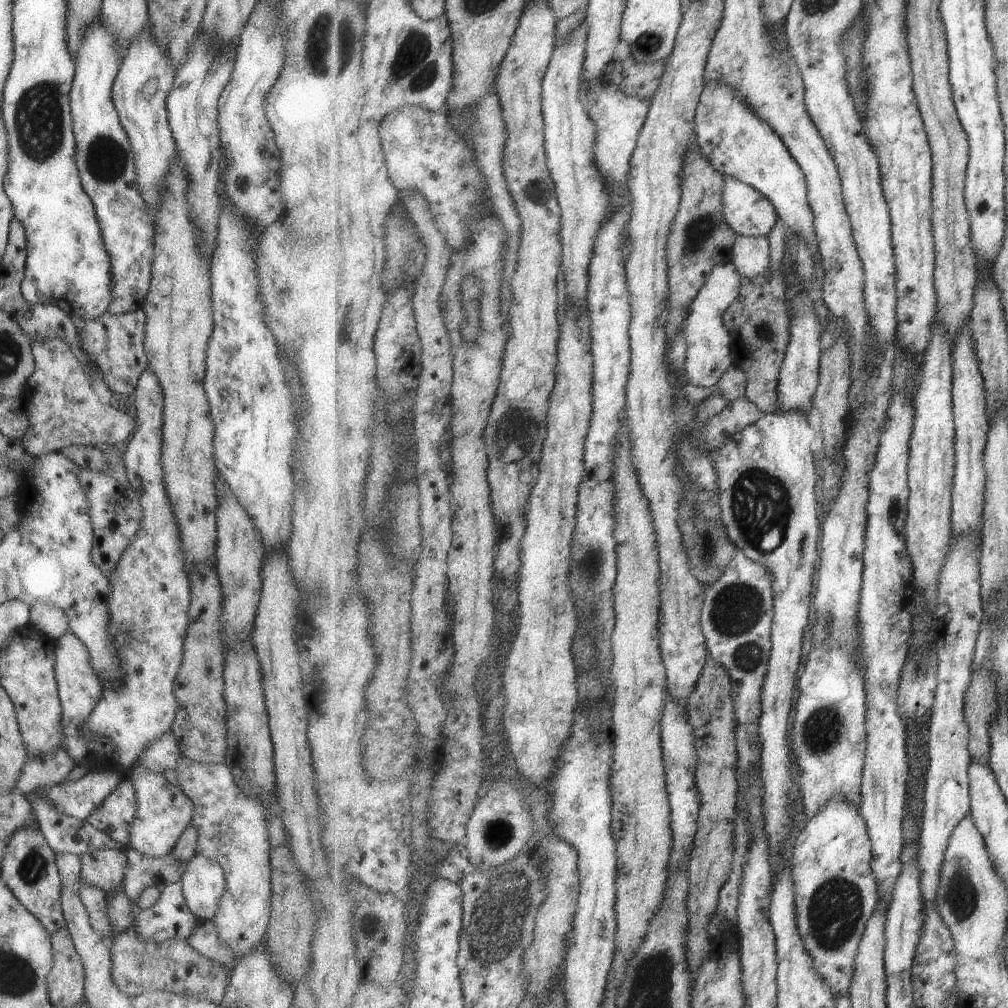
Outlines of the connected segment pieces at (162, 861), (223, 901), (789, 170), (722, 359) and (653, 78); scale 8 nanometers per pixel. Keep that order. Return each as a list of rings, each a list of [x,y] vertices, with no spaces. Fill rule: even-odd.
[[[125,849],[125,868],[121,888],[137,912],[134,900],[145,887],[163,886],[166,882],[174,883],[185,874],[185,861],[176,861],[171,854],[162,857],[148,857],[135,849]]]
[[[179,755],[174,771],[178,788],[193,805],[189,825],[197,829],[194,852],[214,860],[222,868],[224,889],[217,899],[214,915],[209,922],[216,928],[217,939],[229,947],[235,962],[254,951],[254,947],[264,938],[270,915],[270,868],[268,859],[267,816],[264,808],[255,797],[240,791],[234,783],[230,770],[223,763],[199,764],[190,758]]]
[[[712,82],[704,87],[696,110],[698,146],[704,157],[724,175],[753,185],[774,204],[777,214],[787,223],[791,232],[799,233],[816,252],[818,266],[817,296],[822,292],[825,271],[819,253],[815,219],[808,199],[808,180],[804,169],[789,152],[788,145],[771,128],[771,125],[754,113],[738,96],[734,86]]]
[[[735,263],[717,264],[705,286],[689,305],[684,333],[688,338],[687,382],[698,387],[716,387],[721,377],[733,366],[732,336],[724,323],[727,312],[740,293],[742,276]]]
[[[667,60],[652,65],[633,62],[631,65],[626,65],[620,87],[629,96],[653,98],[666,71],[666,62]]]

